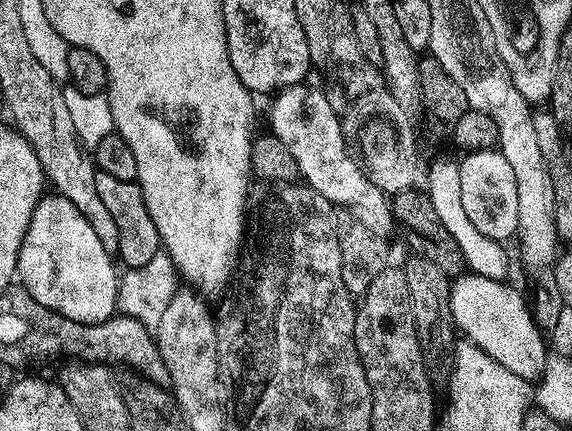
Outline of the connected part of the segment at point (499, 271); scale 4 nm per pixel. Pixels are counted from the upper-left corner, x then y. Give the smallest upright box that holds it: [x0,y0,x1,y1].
[425,153,509,280]

